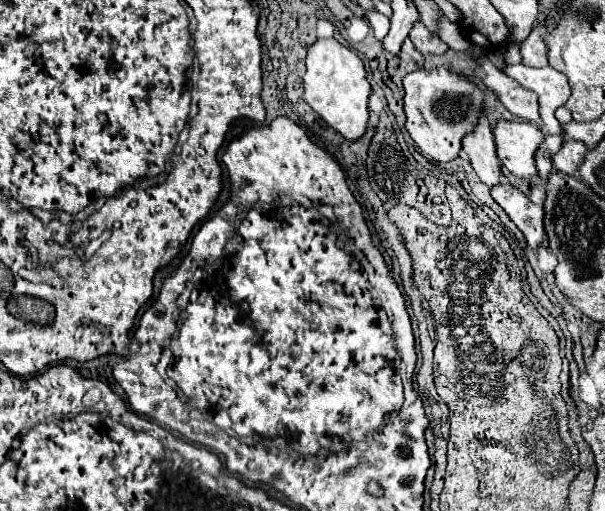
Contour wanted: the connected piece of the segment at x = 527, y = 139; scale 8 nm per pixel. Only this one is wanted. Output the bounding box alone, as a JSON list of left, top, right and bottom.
[492,120,544,178]

